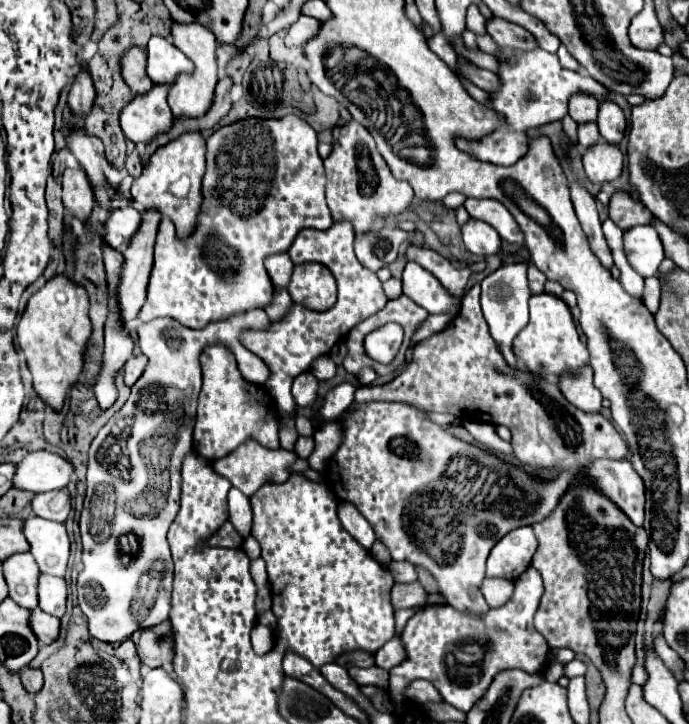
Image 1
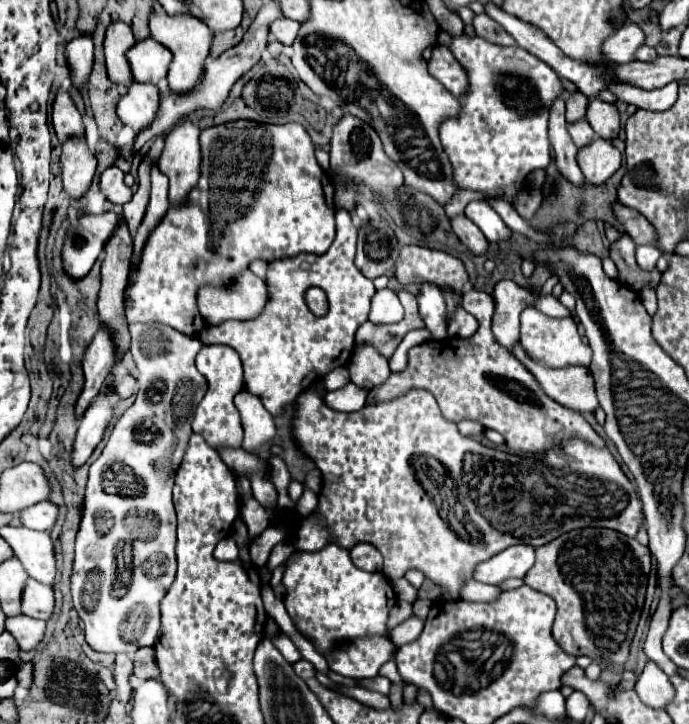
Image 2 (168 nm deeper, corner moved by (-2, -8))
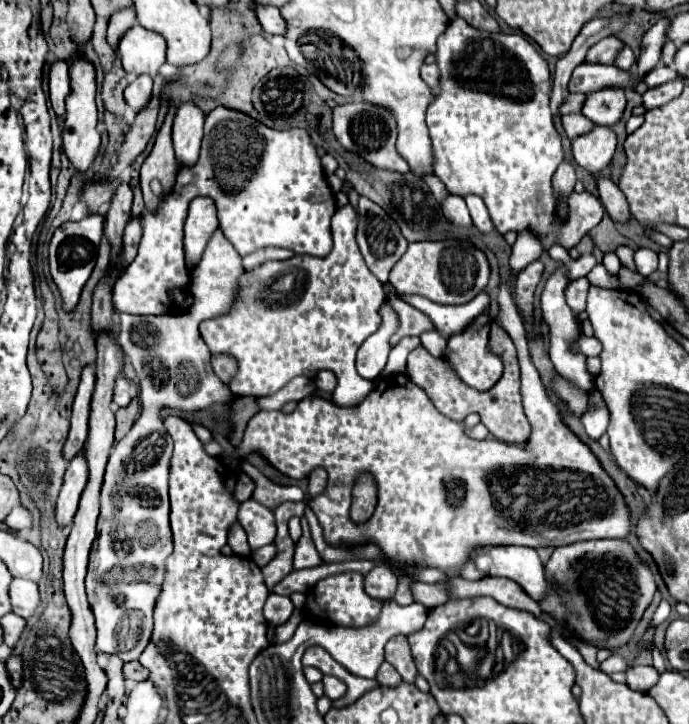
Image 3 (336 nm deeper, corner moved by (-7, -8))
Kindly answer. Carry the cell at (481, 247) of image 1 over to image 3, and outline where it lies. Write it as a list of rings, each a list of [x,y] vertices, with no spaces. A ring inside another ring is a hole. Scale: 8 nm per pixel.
[[[449,194],[443,202],[441,202],[441,212],[447,220],[451,220],[453,224],[457,226],[463,226],[463,228],[471,228],[473,222],[471,222],[471,216],[469,216],[469,210],[463,202],[461,196],[455,196],[455,194]]]

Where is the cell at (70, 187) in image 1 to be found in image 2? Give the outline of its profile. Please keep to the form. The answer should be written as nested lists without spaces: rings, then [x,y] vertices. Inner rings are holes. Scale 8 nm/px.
[[[84,138],[66,140],[62,144],[62,178],[64,190],[70,194],[72,200],[80,200],[94,178],[96,158],[88,150]]]

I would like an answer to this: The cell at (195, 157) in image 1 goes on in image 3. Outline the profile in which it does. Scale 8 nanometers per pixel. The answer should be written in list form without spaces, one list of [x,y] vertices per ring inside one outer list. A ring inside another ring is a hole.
[[[181,102],[177,106],[173,122],[173,148],[179,164],[193,166],[197,162],[203,138],[203,118],[205,114],[193,102]]]

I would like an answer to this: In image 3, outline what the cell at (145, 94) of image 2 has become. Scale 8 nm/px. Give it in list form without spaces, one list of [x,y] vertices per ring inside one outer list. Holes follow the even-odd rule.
[[[141,74],[135,82],[131,82],[131,84],[125,88],[125,100],[127,100],[127,104],[137,112],[137,110],[141,110],[141,108],[147,104],[147,98],[151,96],[151,90],[153,90],[153,80],[151,80],[151,76]]]

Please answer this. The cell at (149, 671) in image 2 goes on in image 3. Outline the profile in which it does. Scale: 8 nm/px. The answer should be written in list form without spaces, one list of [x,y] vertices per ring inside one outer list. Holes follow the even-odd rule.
[[[135,660],[135,662],[129,662],[129,664],[123,666],[123,676],[129,678],[129,680],[141,682],[141,680],[147,680],[147,668],[143,668],[143,666]]]

